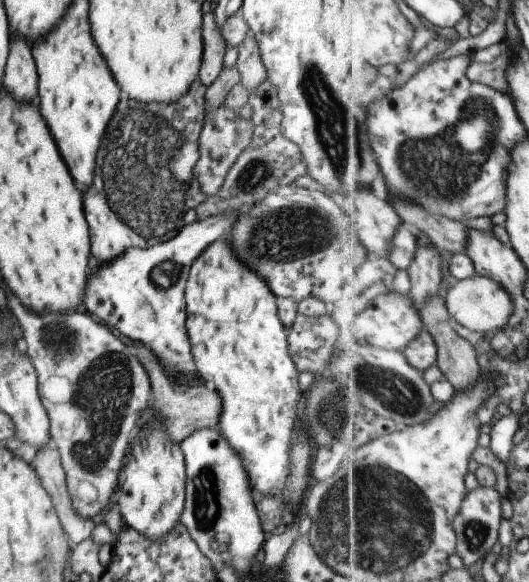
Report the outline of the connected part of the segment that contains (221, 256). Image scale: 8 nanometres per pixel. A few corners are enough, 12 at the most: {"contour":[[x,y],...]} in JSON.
{"contour":[[227,242],[184,286],[197,374],[283,501],[303,393],[276,296]]}

